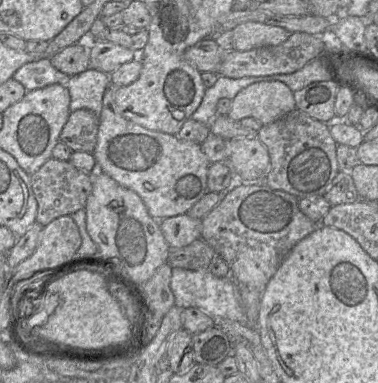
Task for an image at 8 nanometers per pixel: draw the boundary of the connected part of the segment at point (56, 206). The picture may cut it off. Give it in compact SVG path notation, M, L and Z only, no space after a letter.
M54 158L47 160L34 174L30 175L31 187L38 203L36 222L48 225L61 216L71 216L84 209L92 191L92 176L74 167L69 161Z

